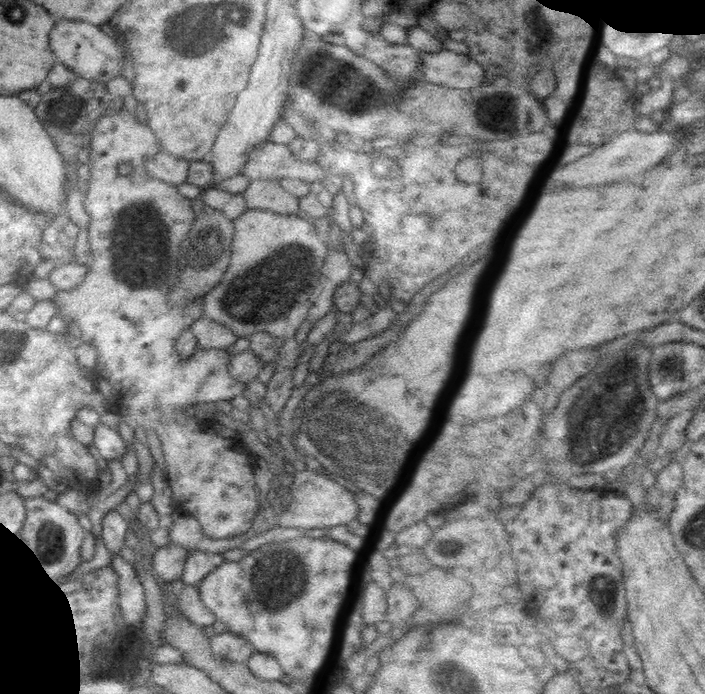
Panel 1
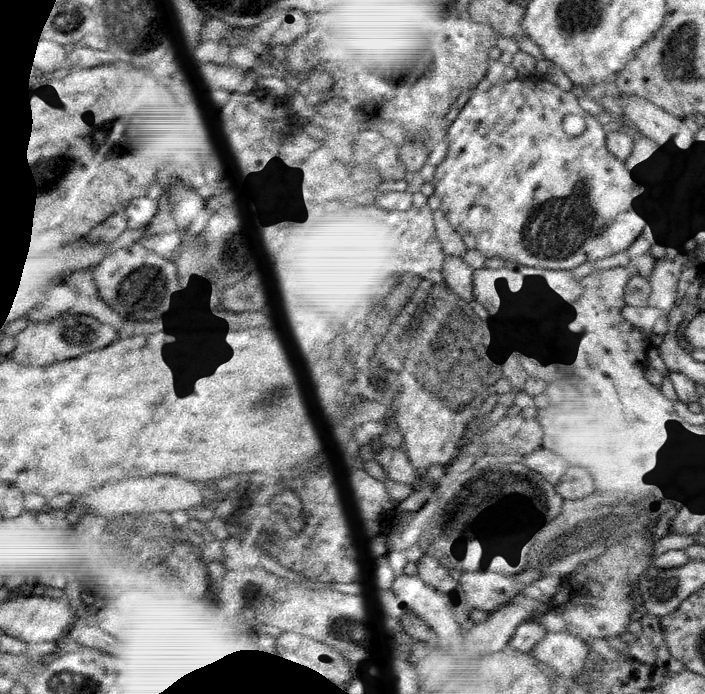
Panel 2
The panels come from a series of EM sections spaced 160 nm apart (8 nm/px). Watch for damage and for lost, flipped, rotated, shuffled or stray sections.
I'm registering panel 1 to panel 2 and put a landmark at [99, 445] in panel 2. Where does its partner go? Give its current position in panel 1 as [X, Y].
[654, 207]

